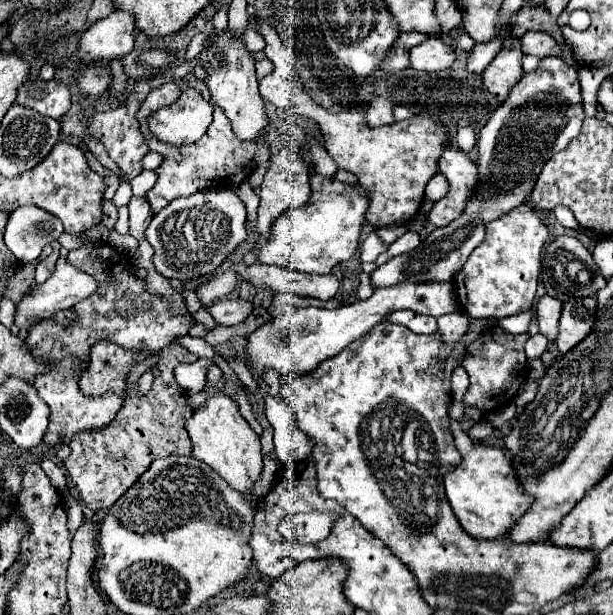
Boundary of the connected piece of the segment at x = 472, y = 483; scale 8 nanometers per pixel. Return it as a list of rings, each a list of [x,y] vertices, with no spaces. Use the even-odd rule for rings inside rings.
[[[452,421],[454,425],[454,439],[456,439],[456,447],[462,453],[462,463],[456,465],[450,473],[446,473],[444,477],[444,489],[446,489],[446,497],[450,501],[450,507],[456,515],[456,519],[460,521],[462,529],[476,537],[476,539],[496,539],[508,533],[510,525],[514,525],[514,521],[518,521],[518,517],[522,517],[522,513],[530,507],[530,497],[526,497],[520,491],[518,481],[514,481],[514,471],[510,469],[510,457],[506,457],[504,449],[494,447],[494,445],[484,445],[484,443],[474,443],[458,425],[458,421]]]

